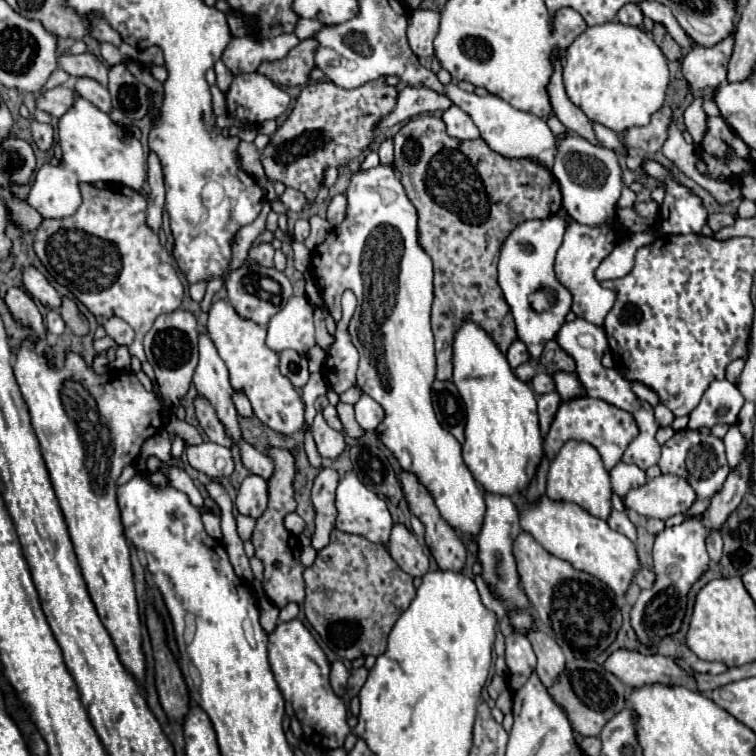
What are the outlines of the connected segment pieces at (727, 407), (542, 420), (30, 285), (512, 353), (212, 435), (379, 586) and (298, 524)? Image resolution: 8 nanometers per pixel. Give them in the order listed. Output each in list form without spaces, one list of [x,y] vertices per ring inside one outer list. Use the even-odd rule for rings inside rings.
[[[715,380],[705,390],[697,408],[689,414],[689,430],[713,428],[715,424],[735,424],[743,406],[743,396],[729,380]]]
[[[551,392],[551,394],[543,394],[537,398],[537,404],[539,404],[539,424],[541,424],[541,434],[545,436],[549,426],[551,426],[551,420],[561,404],[561,396],[557,392]]]
[[[33,266],[25,268],[23,272],[23,284],[27,288],[27,292],[39,300],[43,306],[51,308],[51,310],[59,310],[61,308],[61,296],[57,294],[57,290],[47,282],[47,278]]]
[[[515,340],[513,346],[509,346],[509,350],[507,350],[505,356],[507,356],[507,362],[509,362],[511,368],[517,368],[519,364],[523,364],[523,362],[529,360],[527,348],[525,348],[525,344],[521,340]]]
[[[199,394],[199,396],[193,400],[193,408],[195,408],[197,420],[199,420],[201,428],[205,430],[205,434],[209,436],[209,440],[215,442],[215,444],[221,444],[221,446],[231,448],[233,444],[231,444],[229,436],[225,434],[225,428],[223,428],[223,424],[219,422],[219,418],[217,418],[213,406],[209,404],[209,400]]]
[[[341,530],[331,532],[331,542],[317,554],[315,564],[305,568],[303,576],[307,586],[305,616],[309,624],[317,630],[321,640],[343,660],[355,660],[369,654],[383,654],[393,624],[409,608],[409,602],[415,594],[413,578],[397,566],[397,562],[391,558],[389,550],[383,544],[369,542],[355,534],[345,534]]]
[[[291,512],[287,518],[285,518],[285,528],[289,530],[289,532],[293,532],[293,534],[301,534],[303,532],[303,528],[305,528],[305,522],[303,522],[303,518],[299,516],[299,514],[295,514],[295,512]]]

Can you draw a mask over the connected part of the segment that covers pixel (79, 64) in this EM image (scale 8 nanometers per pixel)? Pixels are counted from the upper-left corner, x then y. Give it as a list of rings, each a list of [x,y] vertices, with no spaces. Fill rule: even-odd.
[[[65,52],[65,54],[59,56],[59,66],[67,74],[71,74],[75,78],[87,76],[87,78],[93,78],[99,84],[107,86],[107,72],[109,72],[109,68],[97,56],[93,56],[91,52],[83,52],[83,54]]]

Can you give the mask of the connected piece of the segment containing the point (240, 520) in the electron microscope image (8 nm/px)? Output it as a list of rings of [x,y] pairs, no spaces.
[[[237,516],[237,532],[243,540],[249,540],[251,534],[253,534],[253,528],[255,528],[255,518],[249,518],[249,516]]]

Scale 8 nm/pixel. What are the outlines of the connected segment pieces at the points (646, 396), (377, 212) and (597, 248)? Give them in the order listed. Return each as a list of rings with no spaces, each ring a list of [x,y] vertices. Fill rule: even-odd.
[[[633,382],[631,386],[633,386],[633,392],[635,392],[641,400],[647,400],[651,406],[657,406],[657,404],[659,404],[657,394],[655,394],[653,390],[649,390],[649,386],[645,386],[645,384],[641,384],[641,382]]]
[[[377,166],[367,172],[355,172],[345,196],[349,200],[345,220],[335,226],[325,242],[319,244],[311,254],[315,280],[323,294],[325,306],[335,322],[341,314],[341,294],[345,290],[353,290],[357,296],[357,310],[353,320],[349,322],[351,342],[357,346],[359,352],[357,386],[373,400],[377,400],[385,410],[385,420],[377,428],[381,432],[381,442],[397,458],[399,466],[405,472],[417,474],[417,480],[429,490],[429,494],[433,494],[441,518],[455,532],[463,532],[475,538],[481,532],[481,522],[485,518],[485,494],[461,458],[461,444],[453,438],[453,434],[441,428],[431,404],[431,384],[435,380],[435,350],[429,322],[433,302],[433,264],[427,252],[417,242],[415,206],[405,196],[405,190],[393,168],[387,166]],[[385,312],[391,312],[387,320]]]
[[[565,208],[559,210],[559,216],[567,222],[567,230],[565,230],[563,244],[557,250],[555,274],[557,274],[559,282],[565,288],[569,288],[569,292],[573,294],[573,308],[571,310],[579,318],[585,318],[587,322],[591,322],[595,326],[603,326],[605,314],[613,308],[617,294],[613,294],[613,290],[601,288],[601,284],[595,280],[595,268],[617,244],[619,232],[617,232],[615,218],[609,218],[609,222],[605,222],[605,226],[581,226],[579,222],[573,222],[573,218],[569,218]]]

